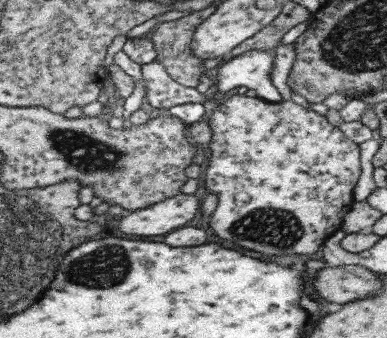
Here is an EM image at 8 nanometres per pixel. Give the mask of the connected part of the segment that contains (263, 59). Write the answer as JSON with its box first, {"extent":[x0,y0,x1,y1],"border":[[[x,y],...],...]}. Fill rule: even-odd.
{"extent":[213,49,280,102],"border":[[[255,49],[238,57],[227,58],[225,64],[213,73],[216,95],[217,92],[233,91],[236,87],[241,91],[248,88],[254,89],[256,97],[264,101],[279,102],[280,94],[270,83],[275,49]]]}

